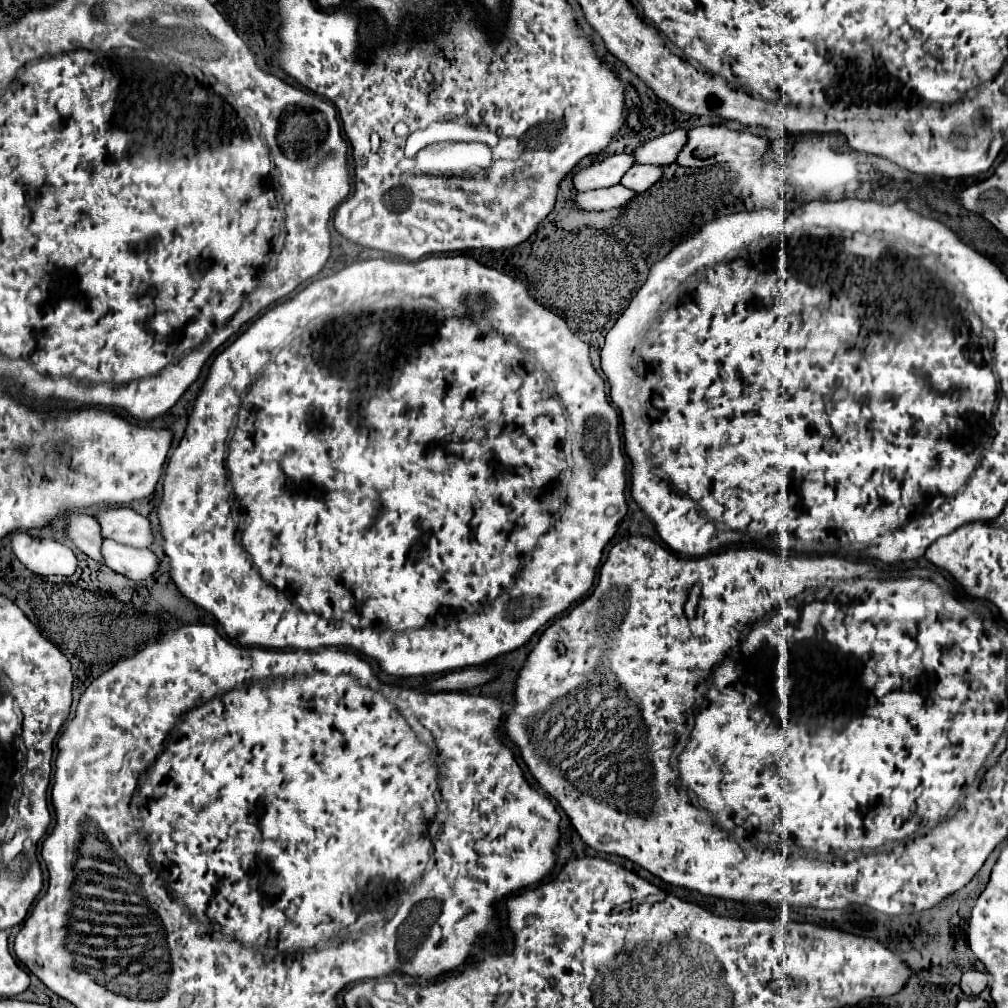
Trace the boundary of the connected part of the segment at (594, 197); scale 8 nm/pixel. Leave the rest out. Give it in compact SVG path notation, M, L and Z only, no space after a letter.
M614 185L614 187L606 187L606 189L576 193L574 205L580 211L602 211L602 209L620 207L626 201L630 201L632 197L634 197L634 191L630 191L622 185Z

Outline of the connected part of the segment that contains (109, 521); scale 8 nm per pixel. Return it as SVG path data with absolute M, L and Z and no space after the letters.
M110 507L94 515L102 529L102 537L114 539L118 543L126 543L132 547L148 547L152 541L150 521L138 515L130 507Z

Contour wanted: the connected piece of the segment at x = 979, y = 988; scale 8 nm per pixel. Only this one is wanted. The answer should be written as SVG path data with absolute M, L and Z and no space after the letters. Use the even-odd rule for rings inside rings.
M966 971L962 975L962 981L960 981L962 991L966 995L970 995L970 997L980 995L986 985L988 985L988 975L986 973L980 973L980 971Z

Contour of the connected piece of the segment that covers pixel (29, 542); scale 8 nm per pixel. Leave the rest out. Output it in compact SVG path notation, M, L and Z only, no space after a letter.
M12 533L12 551L32 573L40 577L64 575L70 577L76 571L76 555L64 543L52 539L32 537L28 533Z

